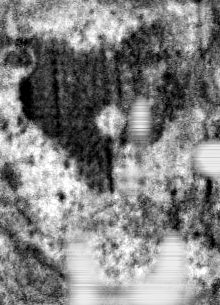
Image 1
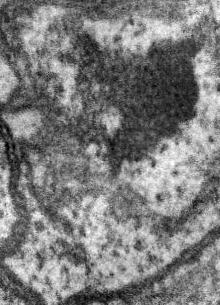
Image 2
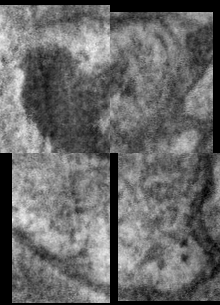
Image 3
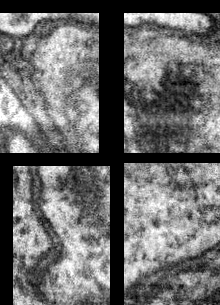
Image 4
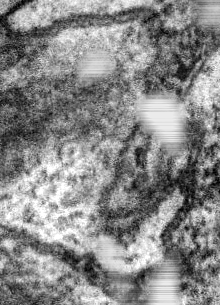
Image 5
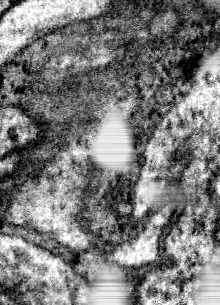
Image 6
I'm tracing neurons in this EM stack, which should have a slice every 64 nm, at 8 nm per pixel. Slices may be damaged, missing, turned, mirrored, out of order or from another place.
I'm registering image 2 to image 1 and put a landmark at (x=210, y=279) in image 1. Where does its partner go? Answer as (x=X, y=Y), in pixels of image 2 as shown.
(x=9, y=279)

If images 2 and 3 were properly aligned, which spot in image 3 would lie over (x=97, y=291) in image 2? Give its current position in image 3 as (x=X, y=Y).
(x=129, y=286)

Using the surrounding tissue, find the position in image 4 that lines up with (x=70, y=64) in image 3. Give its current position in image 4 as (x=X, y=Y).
(x=161, y=71)

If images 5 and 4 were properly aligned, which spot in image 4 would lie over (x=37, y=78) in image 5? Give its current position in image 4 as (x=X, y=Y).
(x=195, y=90)

